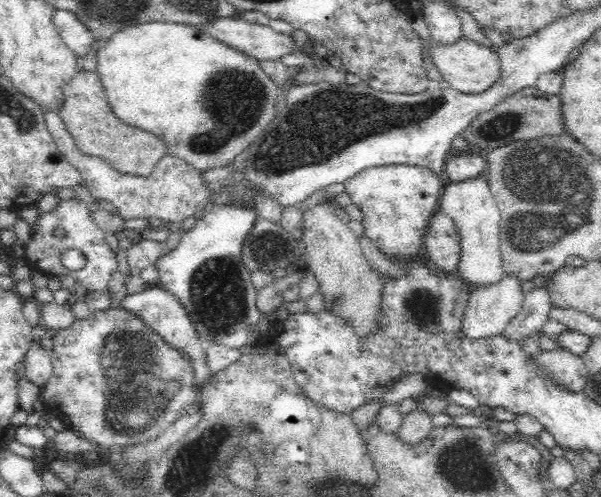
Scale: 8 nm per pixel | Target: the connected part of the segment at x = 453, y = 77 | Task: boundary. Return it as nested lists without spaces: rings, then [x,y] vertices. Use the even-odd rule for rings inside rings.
[[[462,37],[453,44],[439,44],[433,39],[429,41],[429,56],[440,71],[444,84],[451,86],[463,94],[481,94],[499,79],[499,56],[495,49],[477,44]]]

